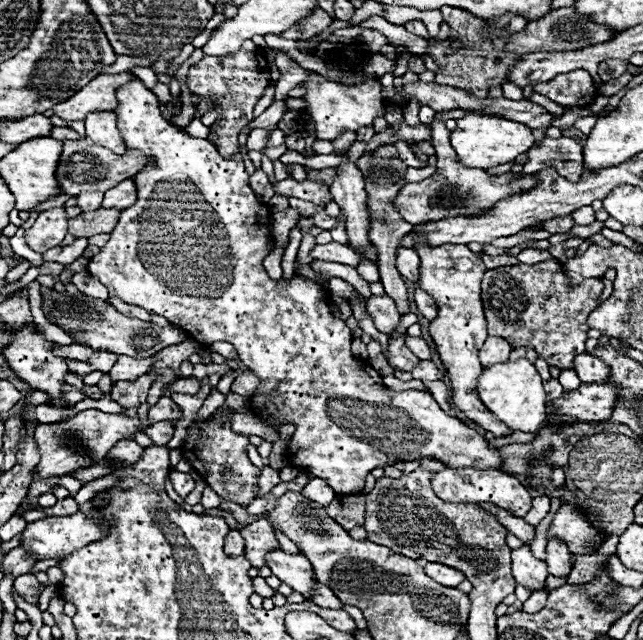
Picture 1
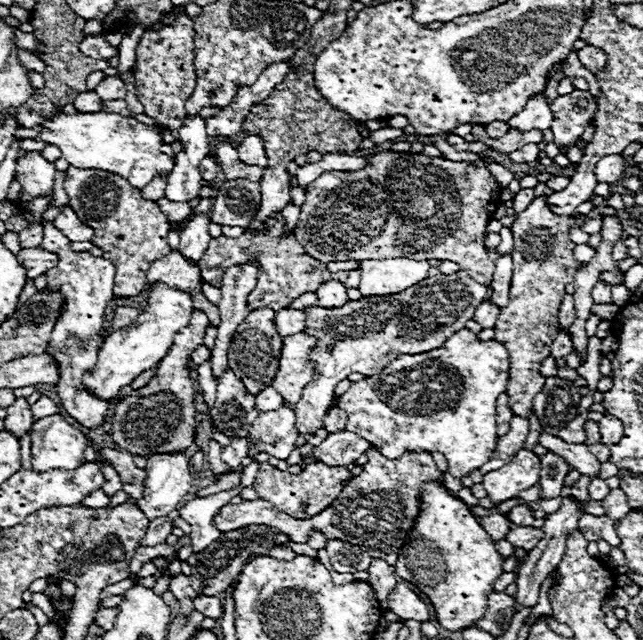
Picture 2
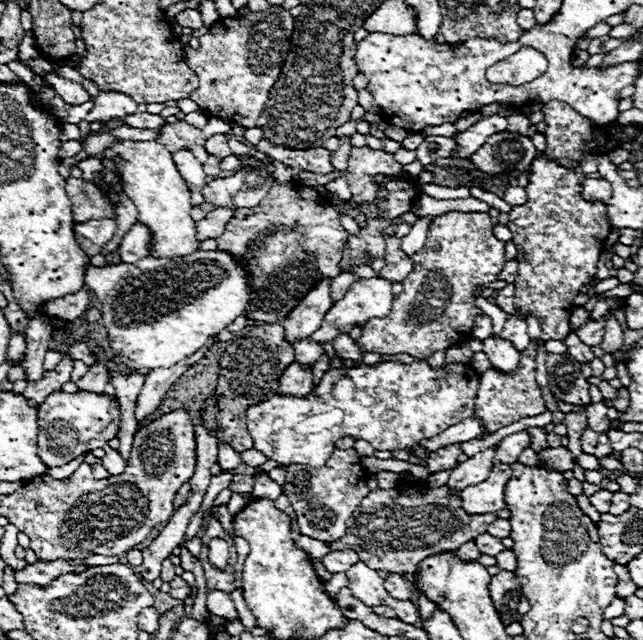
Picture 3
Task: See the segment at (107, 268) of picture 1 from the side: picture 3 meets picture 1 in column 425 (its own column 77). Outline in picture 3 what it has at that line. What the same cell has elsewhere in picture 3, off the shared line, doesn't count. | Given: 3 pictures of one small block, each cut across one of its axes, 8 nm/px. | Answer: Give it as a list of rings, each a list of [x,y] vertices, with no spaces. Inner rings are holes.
[[[52,392],[40,406],[38,406],[38,456],[48,468],[62,466],[90,450],[104,448],[108,440],[112,440],[118,430],[112,430],[120,424],[120,404],[116,398],[108,394],[94,394],[94,392]],[[44,416],[50,420],[44,426]]]

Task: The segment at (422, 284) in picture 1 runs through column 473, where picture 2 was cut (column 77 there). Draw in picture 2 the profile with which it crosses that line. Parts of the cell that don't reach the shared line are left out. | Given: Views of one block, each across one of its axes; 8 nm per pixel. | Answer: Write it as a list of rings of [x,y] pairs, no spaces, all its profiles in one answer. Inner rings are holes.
[[[44,222],[42,228],[44,228],[42,230],[44,238],[42,238],[40,248],[58,256],[56,268],[46,272],[46,282],[48,282],[46,290],[48,292],[58,290],[64,298],[62,310],[50,334],[46,354],[52,356],[52,360],[58,364],[58,370],[60,370],[60,380],[56,388],[58,388],[58,396],[60,396],[64,410],[72,418],[76,418],[82,426],[94,428],[104,422],[108,402],[100,400],[96,394],[82,388],[82,378],[88,370],[94,368],[98,360],[98,352],[102,344],[100,332],[104,328],[104,310],[108,302],[114,298],[112,288],[114,288],[116,268],[106,258],[96,258],[90,252],[74,252],[70,246],[70,240],[66,240],[64,234],[58,228],[54,228],[52,222]]]

